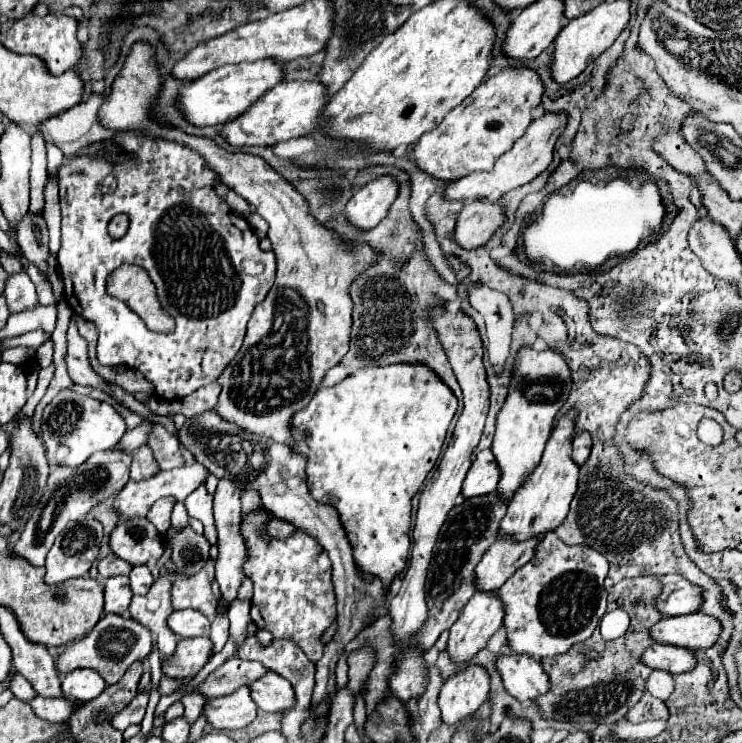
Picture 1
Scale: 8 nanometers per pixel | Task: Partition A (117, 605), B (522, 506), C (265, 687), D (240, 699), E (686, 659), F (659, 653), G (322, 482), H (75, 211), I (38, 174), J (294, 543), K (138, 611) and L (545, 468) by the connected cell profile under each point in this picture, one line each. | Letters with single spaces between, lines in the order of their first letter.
A
B L
C
D
E F
G
H
I
J
K

